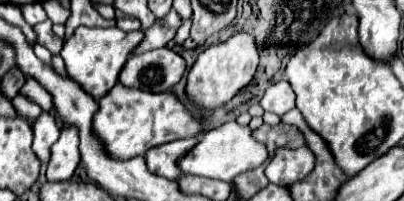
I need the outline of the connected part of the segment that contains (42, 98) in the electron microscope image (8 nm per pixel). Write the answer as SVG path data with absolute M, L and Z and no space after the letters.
M26 80L26 84L20 88L20 94L24 94L24 98L34 100L42 112L48 112L52 108L52 98L48 96L48 92L34 80Z

